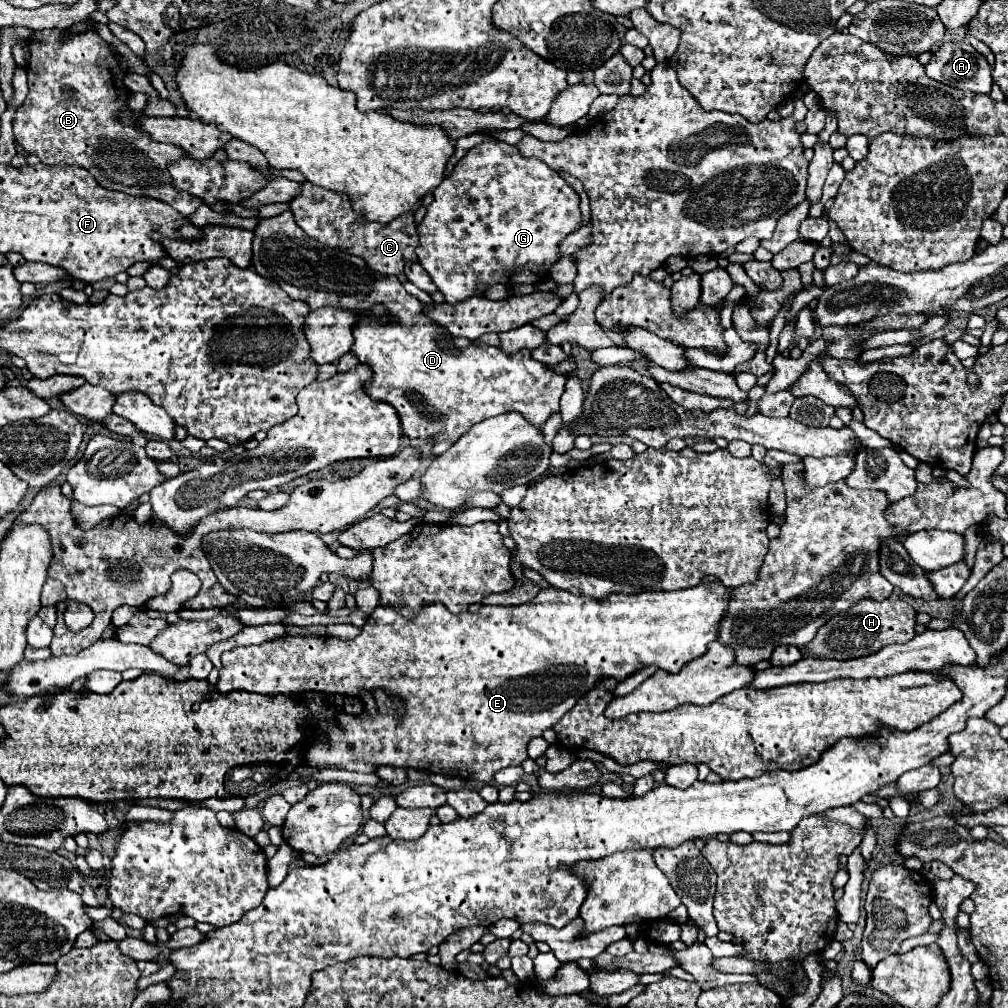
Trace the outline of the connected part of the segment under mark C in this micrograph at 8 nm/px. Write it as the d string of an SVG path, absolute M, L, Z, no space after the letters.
M304 181L300 185L302 185L300 195L296 195L292 201L288 201L288 207L296 219L296 225L300 229L304 229L304 233L308 233L308 237L320 241L322 245L362 257L368 263L368 267L378 271L380 275L396 275L402 283L406 281L404 265L408 261L418 261L416 247L420 245L412 213L404 213L390 225L372 223L362 215L352 213L352 207L350 207L346 195L332 193L328 189L312 185L308 181Z

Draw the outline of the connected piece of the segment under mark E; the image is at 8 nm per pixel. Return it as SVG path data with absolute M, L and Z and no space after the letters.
M716 581L716 583L700 583L696 587L690 587L686 591L658 591L658 593L640 593L640 595L618 595L612 593L610 597L606 597L604 601L596 601L594 597L584 597L584 595L572 595L564 589L556 589L556 587L542 587L538 591L538 595L534 599L530 599L528 603L520 603L520 605L480 605L478 613L470 613L464 611L460 615L450 613L448 609L444 609L444 605L434 603L434 605L424 605L424 609L420 609L420 613L412 619L406 621L406 617L400 617L400 609L388 609L386 605L378 605L372 615L366 619L362 633L352 639L352 641L344 641L338 637L280 637L280 639L272 639L266 641L262 645L250 645L250 647L236 647L230 651L222 653L222 669L220 669L220 679L216 683L216 689L220 693L228 693L228 691L252 691L252 693L260 693L260 695L274 695L274 693L282 693L282 695L300 695L302 691L316 691L316 693L324 693L324 695L358 695L360 689L374 689L374 687L382 687L388 693L396 693L406 701L406 713L400 719L392 719L392 717L384 717L380 713L376 715L360 715L360 717L350 717L340 713L338 715L338 725L328 725L328 723L320 723L318 733L320 737L314 739L312 745L308 745L304 759L308 765L312 767L330 767L330 769L346 769L346 771L358 771L358 773L374 773L374 769L378 765L390 765L390 767L414 767L414 769L422 769L428 773L442 773L442 775L450 775L450 777L460 777L460 779L476 779L480 783L490 783L492 775L504 767L510 765L520 765L524 759L528 759L526 753L526 745L530 743L530 739L534 737L542 737L542 733L546 729L552 729L562 717L564 713L568 713L576 701L580 697L584 697L584 693L588 693L590 689L594 689L600 681L604 679L616 679L618 683L628 679L630 675L646 669L646 667L658 667L666 673L678 673L688 661L700 657L706 653L708 643L716 639L718 631L716 625L718 621L724 617L726 613L726 601L728 601L728 593L726 587Z

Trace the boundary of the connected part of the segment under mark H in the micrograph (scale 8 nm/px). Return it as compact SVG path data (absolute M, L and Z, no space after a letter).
M858 601L848 609L848 613L840 613L832 617L832 621L824 623L812 643L800 647L802 657L828 657L828 659L852 659L852 657L864 657L880 651L886 645L892 643L904 643L910 641L916 633L916 621L914 621L916 609L910 607L906 601Z

